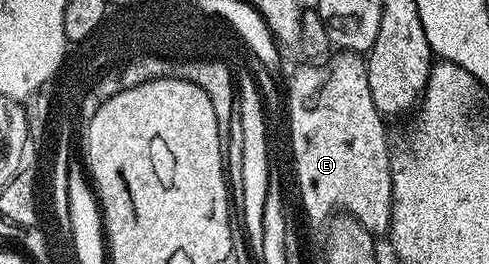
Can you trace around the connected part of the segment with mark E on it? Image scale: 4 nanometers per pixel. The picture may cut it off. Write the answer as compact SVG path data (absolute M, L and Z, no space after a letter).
M336 52L336 55L334 55L332 59L330 58L331 57L327 59L327 62L329 61L328 66L320 66L324 64L312 64L316 66L298 67L297 70L293 72L292 79L290 79L288 82L288 134L290 137L292 137L292 158L294 161L296 161L296 182L298 185L300 185L300 202L302 205L304 205L305 212L308 213L312 218L325 217L324 219L327 219L329 215L333 213L333 211L339 208L341 211L354 215L354 217L356 217L357 220L360 221L360 223L362 223L364 227L366 227L367 230L373 234L373 236L381 236L380 234L387 235L392 225L392 154L390 153L390 149L388 150L388 134L386 131L384 131L384 122L386 122L386 118L385 115L382 115L378 112L378 108L374 104L374 96L370 96L370 80L368 79L368 68L365 59L356 52Z

